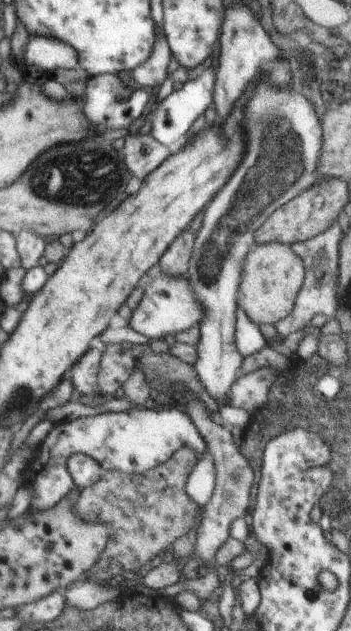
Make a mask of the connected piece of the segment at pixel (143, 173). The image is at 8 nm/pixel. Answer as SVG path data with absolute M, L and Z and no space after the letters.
M150 132L125 137L124 163L140 181L162 165L173 150L160 143Z

